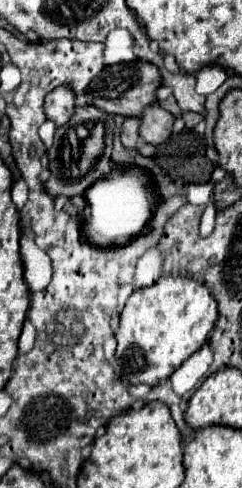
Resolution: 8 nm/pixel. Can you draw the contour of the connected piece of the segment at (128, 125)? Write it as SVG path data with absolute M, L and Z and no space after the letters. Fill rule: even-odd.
M124 119L120 129L120 141L126 149L136 149L138 145L138 119Z

